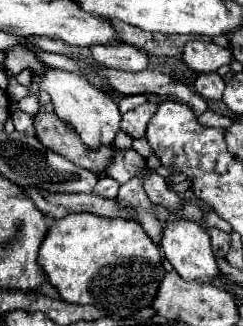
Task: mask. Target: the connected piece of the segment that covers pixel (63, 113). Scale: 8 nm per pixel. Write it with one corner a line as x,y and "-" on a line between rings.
47,67
43,77
39,75
33,75
33,81
39,89
47,91
49,97
51,97
51,103
55,107
55,115
61,119
61,121
67,121
81,137
81,141
97,151
101,145
107,145
111,147
113,141
115,141
115,135
119,131
119,123
121,123
121,113
117,109
117,103
105,95
103,91
91,87
85,79
81,79
79,75
75,73
67,73
67,71
59,71
55,67

